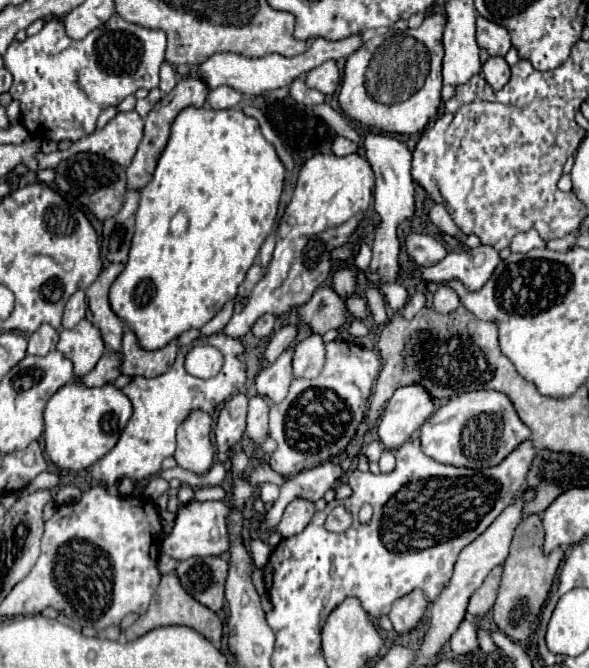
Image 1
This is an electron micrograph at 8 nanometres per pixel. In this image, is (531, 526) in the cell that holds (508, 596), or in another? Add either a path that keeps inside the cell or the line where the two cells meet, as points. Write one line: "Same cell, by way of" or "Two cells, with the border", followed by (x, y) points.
Same cell, by way of (518, 561)

